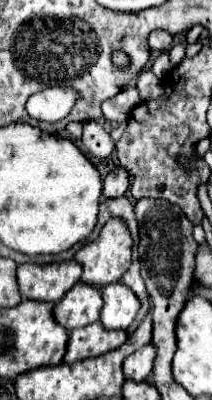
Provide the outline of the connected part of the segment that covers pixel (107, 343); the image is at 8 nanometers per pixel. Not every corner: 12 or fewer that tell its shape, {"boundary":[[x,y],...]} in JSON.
{"boundary":[[101,322],[69,332],[63,362],[101,356],[127,340]]}

